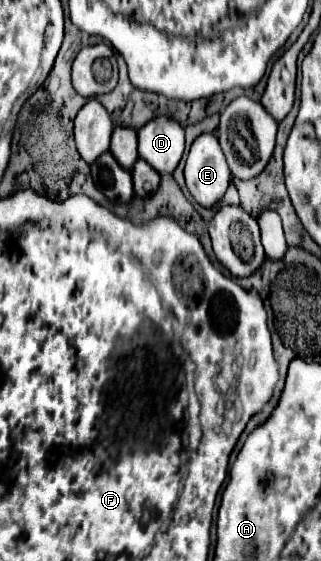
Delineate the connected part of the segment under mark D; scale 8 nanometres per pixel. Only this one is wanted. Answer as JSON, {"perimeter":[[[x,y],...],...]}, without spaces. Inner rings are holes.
{"perimeter":[[[158,116],[138,130],[138,154],[158,174],[172,174],[184,152],[184,128]]]}

